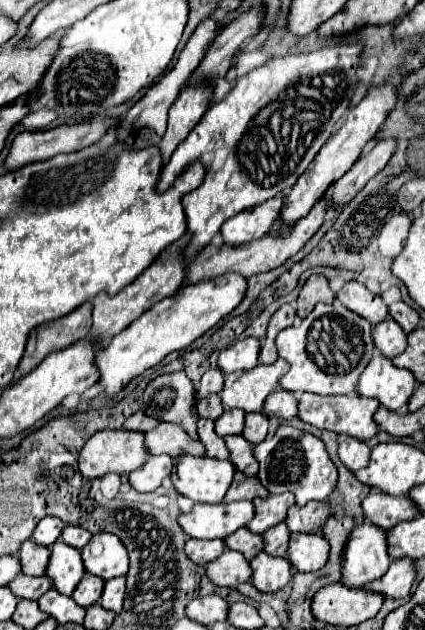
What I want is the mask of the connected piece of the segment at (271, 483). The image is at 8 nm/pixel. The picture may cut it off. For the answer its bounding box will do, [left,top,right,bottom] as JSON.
[254,425,336,507]

